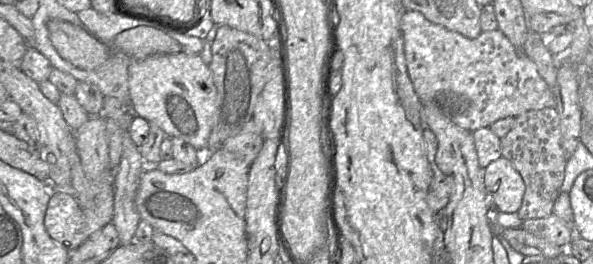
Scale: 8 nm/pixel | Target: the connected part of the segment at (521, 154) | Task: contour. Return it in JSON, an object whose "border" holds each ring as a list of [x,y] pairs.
{"border":[[[550,107],[525,112],[515,117],[515,121],[514,127],[501,139],[501,155],[513,164],[525,185],[522,204],[517,215],[522,221],[545,218],[552,214],[554,203],[561,192],[567,163],[561,145],[560,116],[555,108]]]}

